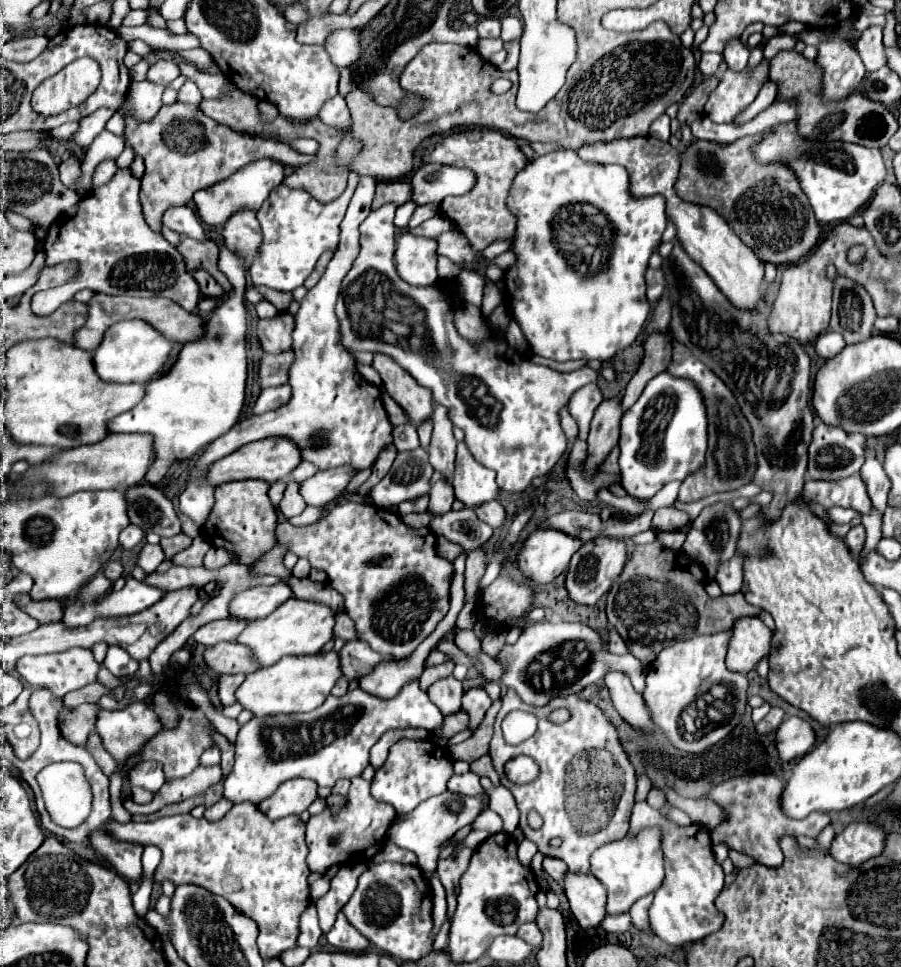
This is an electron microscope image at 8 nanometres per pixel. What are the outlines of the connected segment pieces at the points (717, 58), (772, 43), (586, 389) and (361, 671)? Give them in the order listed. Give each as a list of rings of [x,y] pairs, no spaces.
[[[703,54],[701,60],[699,60],[699,72],[701,72],[703,76],[713,76],[713,74],[717,74],[717,68],[719,68],[721,60],[723,60],[721,54]]]
[[[775,36],[775,38],[769,38],[767,44],[763,46],[765,60],[771,62],[771,58],[775,56],[775,52],[781,52],[781,50],[793,50],[795,44],[797,44],[797,40],[787,40],[787,36]]]
[[[587,384],[573,392],[569,400],[569,412],[575,416],[579,424],[578,439],[586,440],[589,434],[589,422],[593,418],[595,408],[603,402],[603,394],[597,388],[597,384]]]
[[[357,640],[357,642],[347,642],[341,652],[341,668],[343,668],[343,676],[351,682],[351,680],[361,680],[363,676],[367,676],[373,668],[377,668],[383,662],[389,660],[399,660],[395,656],[383,656],[379,652],[373,652],[369,648],[369,644]]]

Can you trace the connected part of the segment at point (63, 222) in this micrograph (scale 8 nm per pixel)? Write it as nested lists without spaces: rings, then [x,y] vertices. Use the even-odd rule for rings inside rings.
[[[129,168],[117,170],[107,184],[89,192],[71,214],[65,214],[49,226],[43,244],[43,252],[47,256],[45,264],[53,266],[77,260],[79,276],[69,284],[37,292],[31,304],[37,316],[55,312],[63,302],[73,300],[73,296],[83,288],[109,296],[163,296],[175,300],[189,312],[197,308],[201,296],[199,284],[187,272],[179,250],[145,222],[139,202],[139,186],[141,180],[135,178]]]

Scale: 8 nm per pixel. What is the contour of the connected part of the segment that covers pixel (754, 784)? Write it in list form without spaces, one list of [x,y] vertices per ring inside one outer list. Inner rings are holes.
[[[769,774],[731,778],[715,786],[707,794],[707,798],[721,804],[729,812],[729,820],[715,828],[717,834],[713,834],[713,844],[719,844],[725,840],[733,850],[753,858],[757,864],[777,868],[780,866],[780,859],[774,858],[777,858],[777,840],[781,836],[817,838],[819,832],[829,824],[829,816],[823,812],[811,812],[811,816],[801,820],[789,818],[781,808],[781,792],[783,792],[781,780]]]

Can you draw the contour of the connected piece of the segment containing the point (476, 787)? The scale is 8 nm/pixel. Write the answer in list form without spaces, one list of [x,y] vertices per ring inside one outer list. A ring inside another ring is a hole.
[[[467,772],[463,776],[453,776],[447,784],[447,788],[451,792],[457,792],[457,794],[465,794],[465,796],[485,796],[487,792],[483,790],[483,786],[479,784],[479,776],[475,776],[473,772]]]

